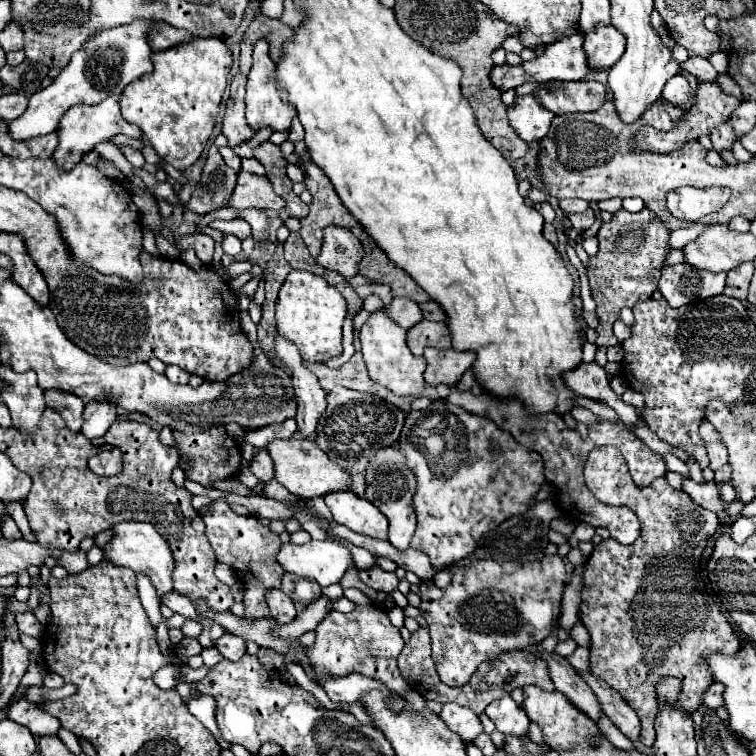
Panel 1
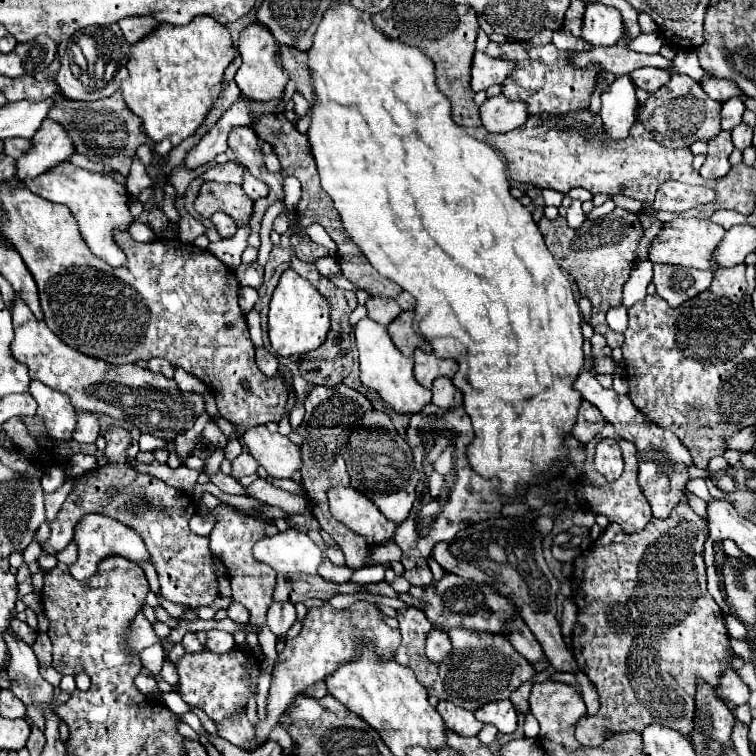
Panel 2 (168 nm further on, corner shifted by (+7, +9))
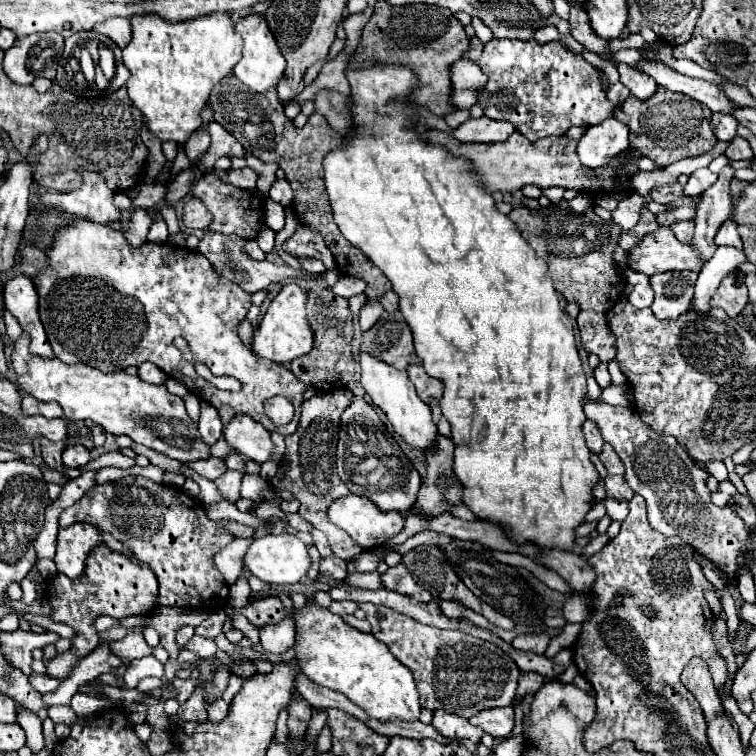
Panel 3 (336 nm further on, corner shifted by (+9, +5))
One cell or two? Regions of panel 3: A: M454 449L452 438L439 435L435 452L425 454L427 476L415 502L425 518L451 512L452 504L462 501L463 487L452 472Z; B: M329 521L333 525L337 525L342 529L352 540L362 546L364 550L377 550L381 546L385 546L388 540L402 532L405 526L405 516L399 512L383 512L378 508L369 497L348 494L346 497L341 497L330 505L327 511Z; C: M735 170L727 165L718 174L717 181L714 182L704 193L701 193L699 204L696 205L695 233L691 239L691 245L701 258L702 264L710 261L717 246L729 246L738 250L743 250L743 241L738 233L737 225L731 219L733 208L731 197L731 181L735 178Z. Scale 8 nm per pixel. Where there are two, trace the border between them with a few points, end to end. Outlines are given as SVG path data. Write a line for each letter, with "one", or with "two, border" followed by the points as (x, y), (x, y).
A: one
B: one
C: two, border (730, 218), (719, 227), (714, 237), (716, 246)

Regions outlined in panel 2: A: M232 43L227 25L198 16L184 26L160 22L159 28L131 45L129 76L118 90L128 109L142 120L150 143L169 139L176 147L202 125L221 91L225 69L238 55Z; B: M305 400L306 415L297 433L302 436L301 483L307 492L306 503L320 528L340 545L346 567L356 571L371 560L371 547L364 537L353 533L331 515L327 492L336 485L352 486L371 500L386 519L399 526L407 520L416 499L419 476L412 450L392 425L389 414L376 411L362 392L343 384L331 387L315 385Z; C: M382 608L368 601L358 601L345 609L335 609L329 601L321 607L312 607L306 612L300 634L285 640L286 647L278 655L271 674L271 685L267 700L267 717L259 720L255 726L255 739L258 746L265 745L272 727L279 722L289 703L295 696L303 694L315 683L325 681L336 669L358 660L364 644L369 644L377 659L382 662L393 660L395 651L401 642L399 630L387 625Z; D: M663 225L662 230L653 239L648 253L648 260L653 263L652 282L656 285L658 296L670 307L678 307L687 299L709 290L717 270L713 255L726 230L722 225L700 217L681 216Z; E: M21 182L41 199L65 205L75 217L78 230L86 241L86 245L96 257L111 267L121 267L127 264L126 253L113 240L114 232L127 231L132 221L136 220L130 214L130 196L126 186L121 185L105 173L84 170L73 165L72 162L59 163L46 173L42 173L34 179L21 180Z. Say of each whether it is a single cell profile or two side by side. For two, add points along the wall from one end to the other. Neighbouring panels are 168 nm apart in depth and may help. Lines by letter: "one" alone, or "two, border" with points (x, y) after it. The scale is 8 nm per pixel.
A: one
B: two, border (374, 410), (367, 412), (356, 423), (356, 428), (344, 447), (343, 459), (351, 485)
C: one
D: two, border (653, 264), (657, 262), (679, 264), (713, 272)
E: one

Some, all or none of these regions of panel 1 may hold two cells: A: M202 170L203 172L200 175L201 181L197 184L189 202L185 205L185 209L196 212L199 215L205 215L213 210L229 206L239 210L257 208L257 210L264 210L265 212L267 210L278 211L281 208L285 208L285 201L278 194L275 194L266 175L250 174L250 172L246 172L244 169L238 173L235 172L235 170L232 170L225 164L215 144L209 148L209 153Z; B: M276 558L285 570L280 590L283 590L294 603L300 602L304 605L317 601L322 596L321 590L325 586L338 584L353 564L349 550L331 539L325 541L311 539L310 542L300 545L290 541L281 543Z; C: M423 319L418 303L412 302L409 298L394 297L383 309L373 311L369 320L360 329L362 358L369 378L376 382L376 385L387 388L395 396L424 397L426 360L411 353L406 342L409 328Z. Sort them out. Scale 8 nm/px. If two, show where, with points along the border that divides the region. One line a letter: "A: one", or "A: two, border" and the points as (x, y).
A: two, border (237, 173), (234, 187), (227, 198), (226, 203), (228, 206)
B: two, border (285, 572), (289, 571), (309, 578), (321, 588)
C: two, border (382, 309), (385, 314), (406, 331)

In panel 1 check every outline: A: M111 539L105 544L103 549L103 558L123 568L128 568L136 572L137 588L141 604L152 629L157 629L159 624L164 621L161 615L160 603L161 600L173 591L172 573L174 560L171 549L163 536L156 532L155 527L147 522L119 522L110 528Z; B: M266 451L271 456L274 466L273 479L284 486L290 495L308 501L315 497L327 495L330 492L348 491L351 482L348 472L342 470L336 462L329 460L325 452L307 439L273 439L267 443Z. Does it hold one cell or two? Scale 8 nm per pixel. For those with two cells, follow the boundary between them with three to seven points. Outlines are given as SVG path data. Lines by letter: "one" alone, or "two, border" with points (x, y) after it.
A: two, border (136, 573), (144, 573), (150, 579), (151, 585), (160, 600)
B: one

